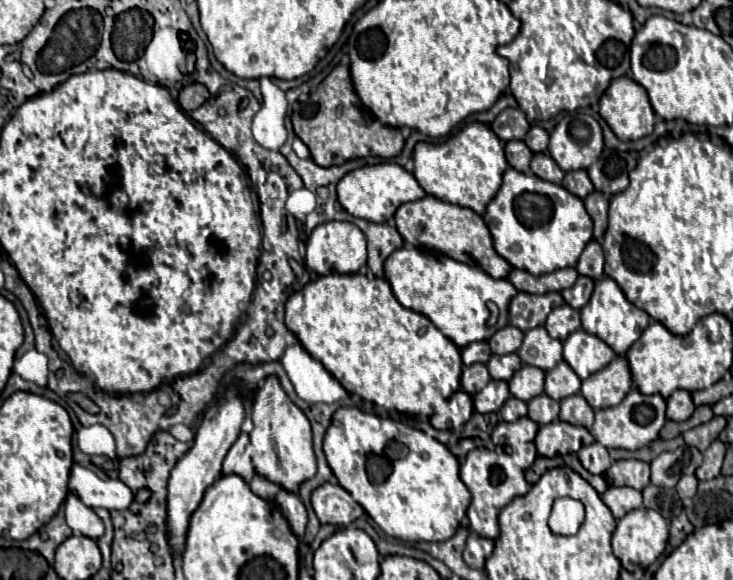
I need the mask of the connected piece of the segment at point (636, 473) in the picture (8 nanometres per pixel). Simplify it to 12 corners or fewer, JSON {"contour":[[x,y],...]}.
{"contour":[[618,460],[604,472],[610,486],[644,490],[650,466]]}

